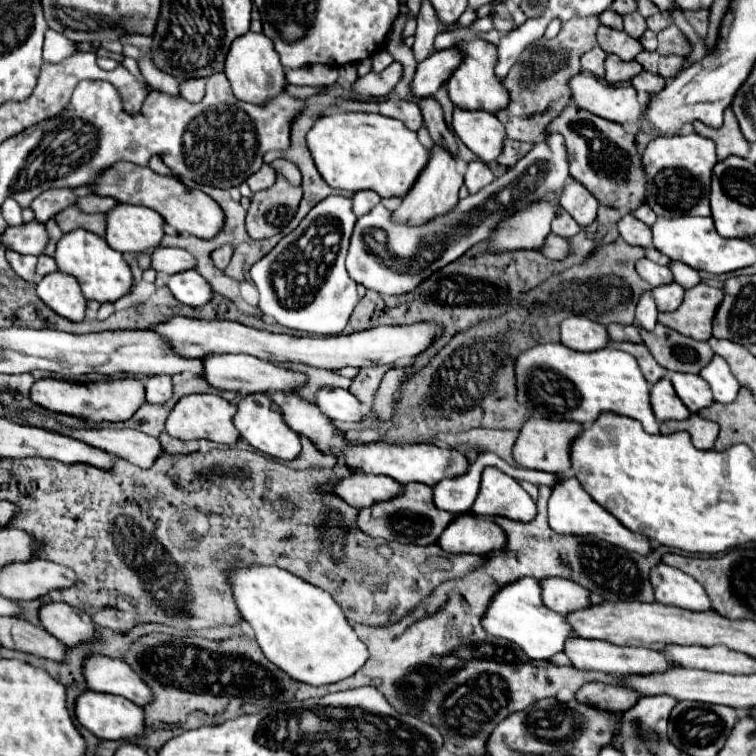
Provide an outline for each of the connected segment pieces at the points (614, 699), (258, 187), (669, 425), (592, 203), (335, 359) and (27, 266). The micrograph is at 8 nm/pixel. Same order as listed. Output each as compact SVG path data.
M586 683L576 693L578 701L584 701L588 705L596 705L600 709L618 711L618 713L632 709L640 697L642 695L634 693L634 689L628 689L622 685L604 685L604 683Z
M262 165L262 169L260 171L256 171L254 175L250 175L248 177L248 187L250 187L250 191L252 193L256 193L256 191L262 191L262 189L266 189L266 187L270 187L270 185L274 185L274 181L276 181L276 171L270 167L270 165Z
M690 415L686 421L660 423L660 433L676 433L676 431L688 431L692 437L692 445L698 449L712 449L718 437L718 425L700 415Z
M572 181L570 185L564 187L562 197L560 197L560 205L574 217L574 221L580 227L588 227L596 219L598 201L578 181Z
M172 317L166 323L152 327L152 331L166 337L174 351L184 357L206 357L206 355L226 355L244 353L272 363L304 363L322 369L342 369L342 367L368 367L368 365L390 365L408 357L416 357L426 351L442 333L438 323L412 323L412 325L380 325L366 331L356 331L350 335L332 337L294 337L294 335L274 335L270 331L260 331L246 327L236 321L202 321L190 317Z
M6 251L6 259L8 263L12 265L12 269L28 283L36 283L36 273L34 273L34 267L36 267L36 257L34 255L18 255L14 251Z

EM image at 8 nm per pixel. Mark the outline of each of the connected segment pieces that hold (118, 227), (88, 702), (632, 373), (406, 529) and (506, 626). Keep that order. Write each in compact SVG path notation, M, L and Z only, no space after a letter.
M118 203L106 215L108 245L120 253L138 253L158 247L164 237L164 219L152 209Z
M86 691L78 697L76 701L76 717L78 721L92 731L100 739L108 741L134 741L144 737L144 727L146 727L146 715L144 709L134 705L132 701L108 693L96 693L96 691Z
M544 343L520 353L514 373L516 373L518 403L524 405L532 413L532 417L544 417L544 419L554 419L554 421L594 423L606 411L606 413L638 419L646 433L658 433L658 421L650 407L650 385L644 381L644 375L630 353L616 351L610 347L604 347L592 353L578 353L564 347L562 343Z
M408 483L402 491L388 501L374 503L358 511L358 529L370 537L380 537L386 541L398 541L404 545L434 545L440 533L450 525L454 517L446 511L440 511L432 501L432 487L422 483Z
M524 577L516 583L502 587L492 597L490 607L482 617L482 625L488 633L520 645L532 659L550 659L552 655L564 651L566 639L576 637L576 633L570 629L570 625L566 625L566 619L562 615L542 605L542 589L538 585L538 579L532 577Z

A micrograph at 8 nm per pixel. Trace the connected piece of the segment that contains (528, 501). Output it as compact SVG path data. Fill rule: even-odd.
M486 467L472 513L526 523L536 517L536 503L516 479L502 473L498 467Z

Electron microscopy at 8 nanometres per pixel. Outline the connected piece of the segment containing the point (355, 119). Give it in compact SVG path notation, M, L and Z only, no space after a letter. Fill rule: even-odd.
M368 113L320 117L308 131L308 147L320 175L330 187L350 193L372 189L380 197L404 197L430 159L416 131L406 129L398 119Z

